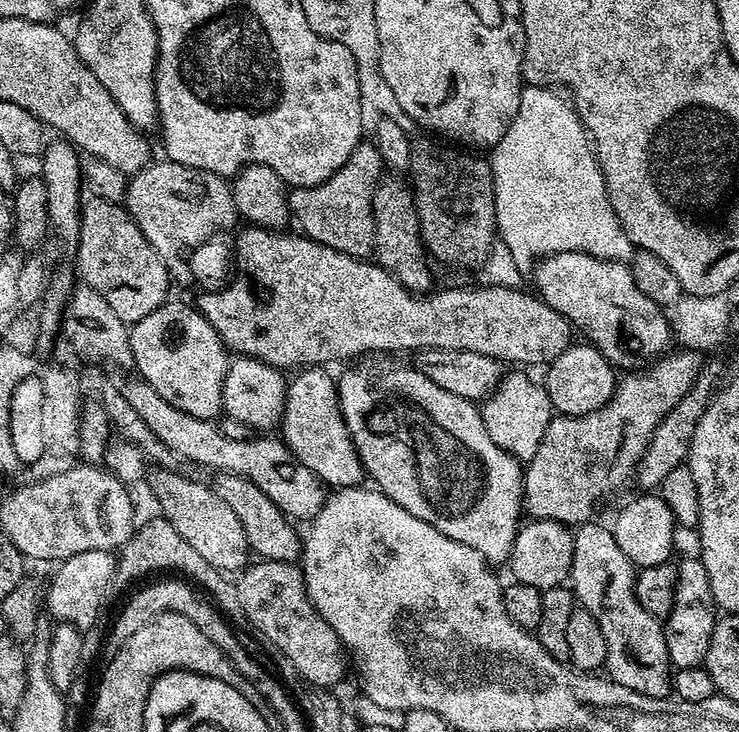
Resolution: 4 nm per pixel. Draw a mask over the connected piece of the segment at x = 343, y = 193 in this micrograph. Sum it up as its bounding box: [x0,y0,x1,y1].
[288,142,381,258]

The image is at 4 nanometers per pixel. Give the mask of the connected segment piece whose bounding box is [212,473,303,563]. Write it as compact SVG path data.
M217 473L212 481L212 487L215 493L242 522L243 529L246 531L249 549L261 559L272 561L286 561L295 563L303 555L303 539L297 534L296 527L289 517L284 515L272 499L266 497L266 494L259 490L258 486L244 479L241 476L232 473Z

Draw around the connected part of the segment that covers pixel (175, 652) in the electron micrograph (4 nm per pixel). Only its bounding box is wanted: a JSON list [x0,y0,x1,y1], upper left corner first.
[90,612,265,714]

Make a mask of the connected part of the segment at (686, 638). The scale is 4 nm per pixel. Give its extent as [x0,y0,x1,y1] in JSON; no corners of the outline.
[663,558,718,669]

